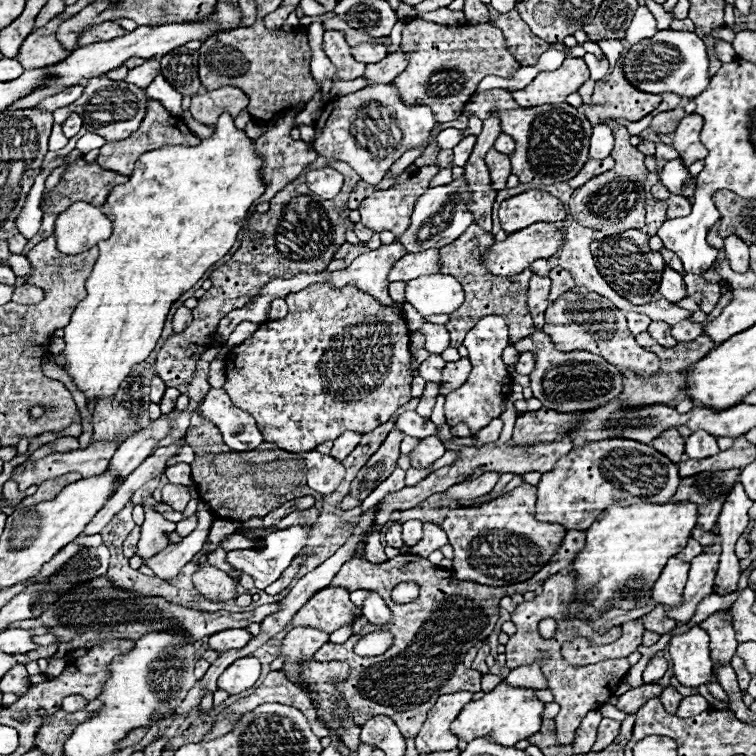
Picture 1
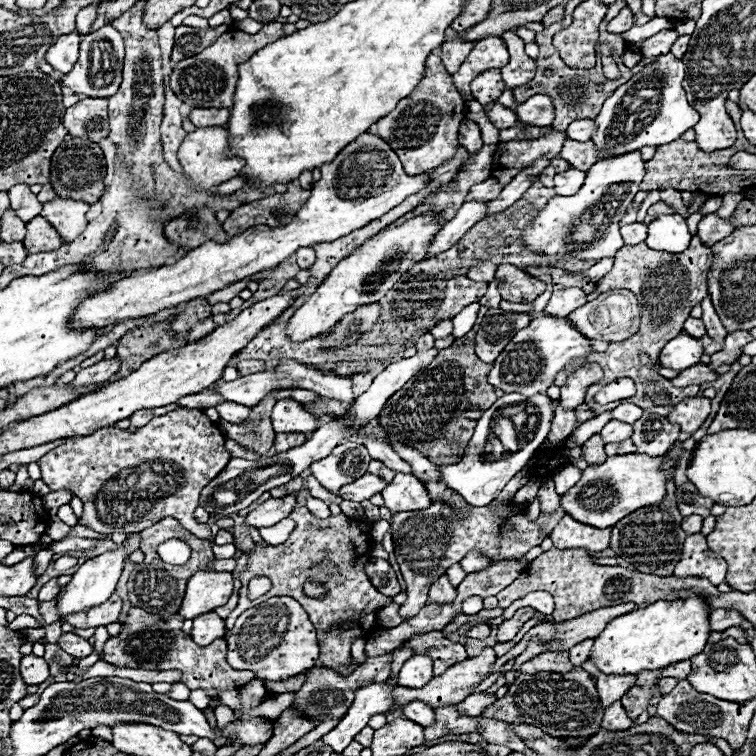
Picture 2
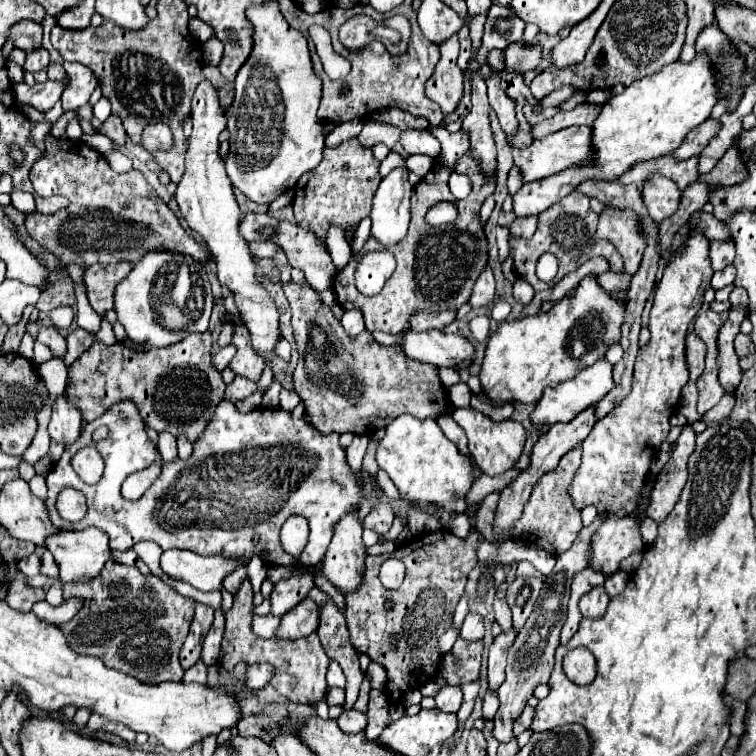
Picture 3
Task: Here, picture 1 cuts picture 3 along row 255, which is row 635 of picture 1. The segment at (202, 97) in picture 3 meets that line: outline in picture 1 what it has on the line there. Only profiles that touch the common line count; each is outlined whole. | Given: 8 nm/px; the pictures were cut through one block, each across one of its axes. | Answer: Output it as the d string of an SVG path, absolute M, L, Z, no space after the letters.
M230 628L230 630L222 630L222 632L212 634L208 638L208 646L216 652L226 652L226 650L234 650L234 648L244 648L250 638L252 638L252 634L248 634L246 630Z

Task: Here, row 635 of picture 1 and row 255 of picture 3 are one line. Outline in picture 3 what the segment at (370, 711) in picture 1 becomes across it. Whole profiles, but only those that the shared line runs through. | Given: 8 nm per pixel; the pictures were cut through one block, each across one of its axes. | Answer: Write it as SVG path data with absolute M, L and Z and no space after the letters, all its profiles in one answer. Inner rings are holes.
M464 154L456 164L456 172L470 178L472 192L464 200L456 200L448 188L450 172L452 172L450 168L434 166L432 172L428 172L428 176L424 176L414 186L412 210L410 210L412 212L410 230L408 230L408 236L402 240L402 244L396 244L390 248L392 256L396 256L398 268L396 268L396 274L388 278L388 282L384 284L380 294L376 294L372 298L362 296L354 284L354 272L356 272L356 266L362 260L362 256L380 248L376 244L376 240L372 240L372 236L368 238L362 252L352 254L350 262L336 274L334 288L338 294L340 294L340 290L344 292L342 308L346 308L346 310L360 308L364 314L364 320L366 320L366 328L370 332L380 330L386 334L398 334L400 330L408 328L408 316L416 310L458 310L462 304L468 302L480 272L488 266L488 258L490 258L488 256L488 238L484 234L484 226L482 226L478 214L480 214L482 202L494 194L496 184L488 184L484 180L476 160L472 160L472 156L468 156L468 154ZM438 200L452 200L452 202L456 202L456 206L460 210L458 220L452 226L446 226L444 230L428 228L424 224L426 210L432 204L436 204Z

